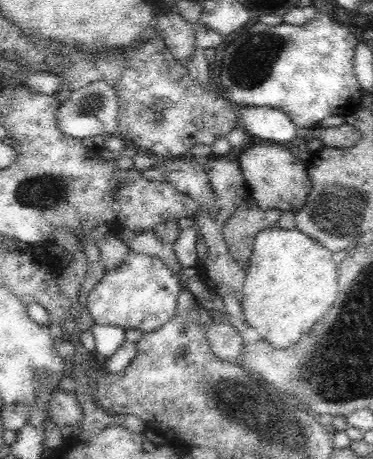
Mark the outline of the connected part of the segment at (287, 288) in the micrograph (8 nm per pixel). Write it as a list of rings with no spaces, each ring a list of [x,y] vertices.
[[[279,226],[258,232],[252,242],[252,248],[241,290],[243,319],[247,326],[254,329],[272,347],[288,348],[296,344],[302,334],[310,334],[316,320],[320,320],[332,308],[337,298],[338,268],[333,260],[333,253],[300,230],[286,230]]]

